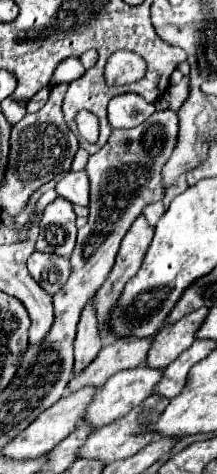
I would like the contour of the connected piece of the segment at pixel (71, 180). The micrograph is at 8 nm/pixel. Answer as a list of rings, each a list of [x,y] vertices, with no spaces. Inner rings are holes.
[[[68,172],[58,184],[56,184],[56,192],[66,198],[72,204],[80,204],[80,206],[88,206],[90,202],[90,182],[88,182],[88,174],[82,172]]]

